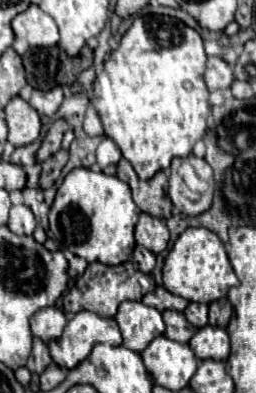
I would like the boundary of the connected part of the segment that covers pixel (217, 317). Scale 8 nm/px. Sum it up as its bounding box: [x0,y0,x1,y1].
[209,297,233,329]

